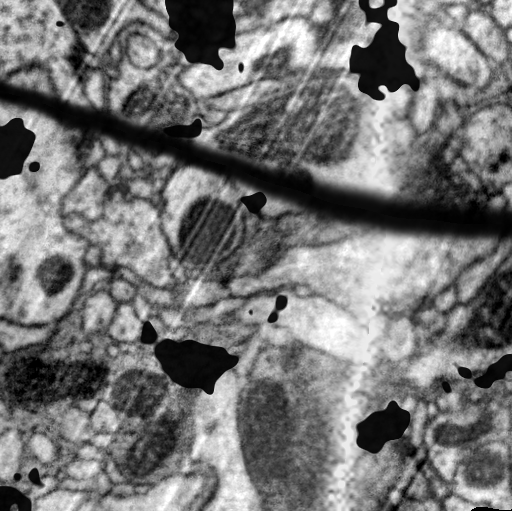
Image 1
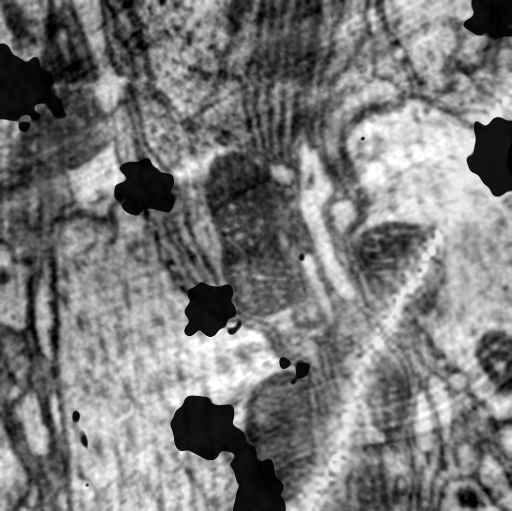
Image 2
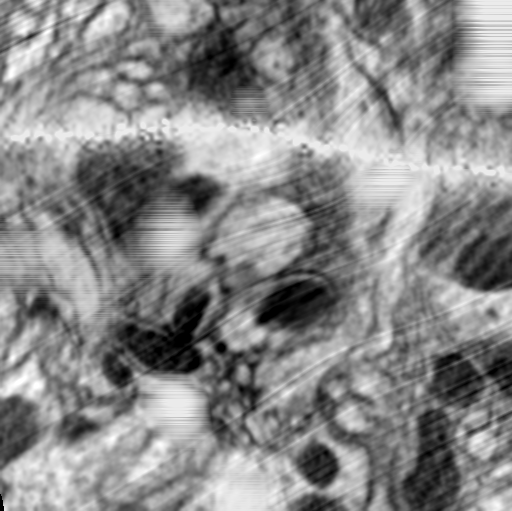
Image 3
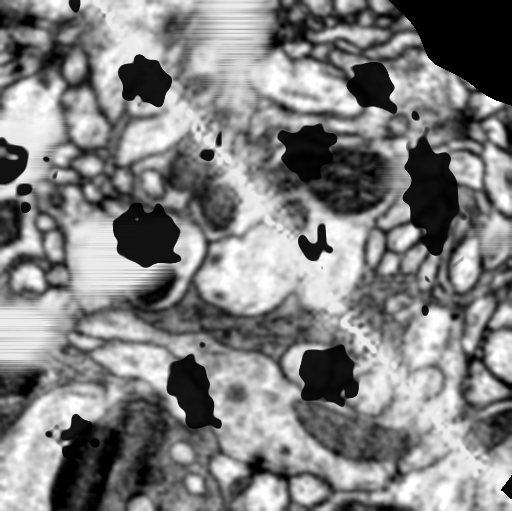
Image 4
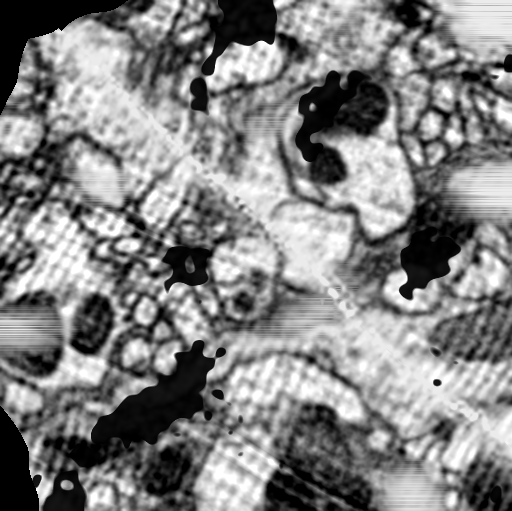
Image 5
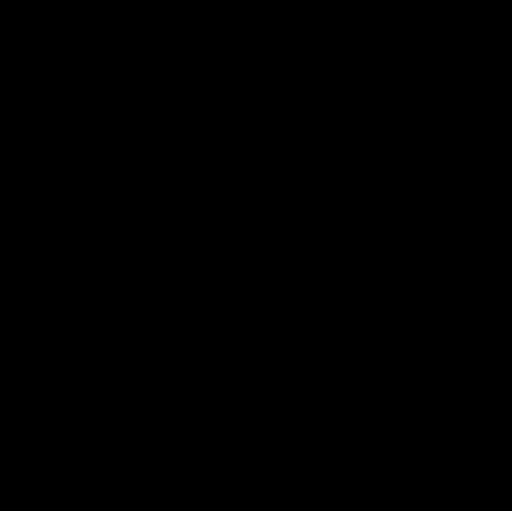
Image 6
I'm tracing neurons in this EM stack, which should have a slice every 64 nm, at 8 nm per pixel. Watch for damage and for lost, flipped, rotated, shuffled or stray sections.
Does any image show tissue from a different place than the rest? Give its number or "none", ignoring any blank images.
2

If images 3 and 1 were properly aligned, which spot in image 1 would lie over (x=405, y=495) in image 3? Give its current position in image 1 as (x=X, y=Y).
(x=23, y=358)

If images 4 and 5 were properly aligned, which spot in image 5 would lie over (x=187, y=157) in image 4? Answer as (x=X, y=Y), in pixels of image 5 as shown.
(x=203, y=200)

